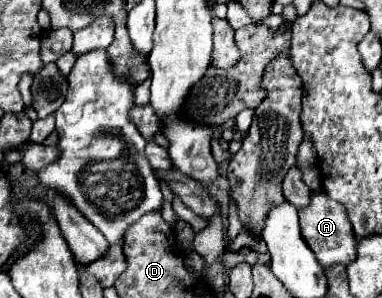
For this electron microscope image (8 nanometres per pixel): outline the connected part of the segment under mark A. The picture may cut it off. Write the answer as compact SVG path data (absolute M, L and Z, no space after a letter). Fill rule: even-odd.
M313 193L311 203L307 207L299 209L299 223L301 223L303 239L307 241L307 245L311 247L311 251L315 253L317 261L323 267L337 265L337 263L347 265L355 259L357 237L351 229L351 221L347 217L347 211L343 209L343 205L339 205L339 201L331 201L325 193Z

